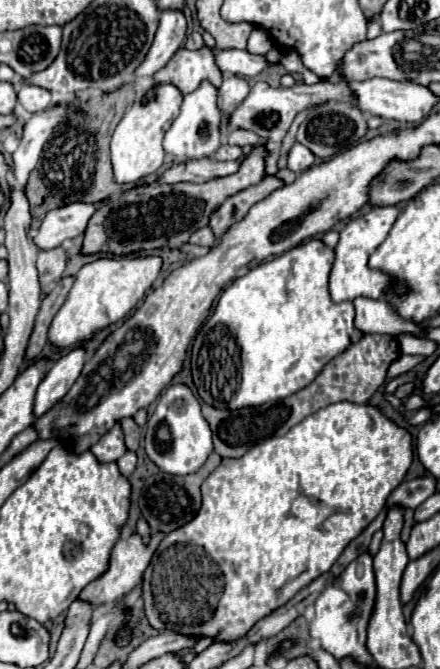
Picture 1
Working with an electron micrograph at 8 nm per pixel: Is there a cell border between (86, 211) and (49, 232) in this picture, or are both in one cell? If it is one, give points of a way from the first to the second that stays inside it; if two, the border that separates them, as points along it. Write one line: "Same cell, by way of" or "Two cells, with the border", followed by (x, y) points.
Same cell, by way of (61, 226)

